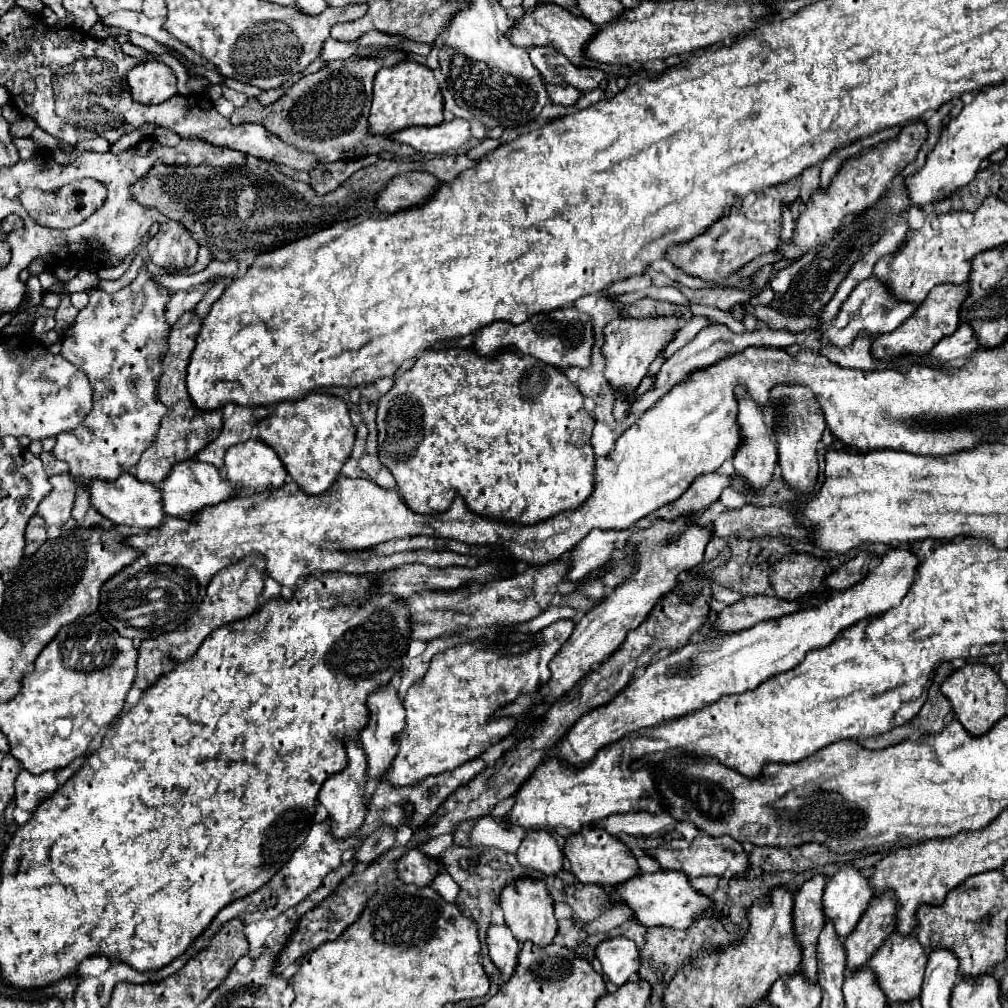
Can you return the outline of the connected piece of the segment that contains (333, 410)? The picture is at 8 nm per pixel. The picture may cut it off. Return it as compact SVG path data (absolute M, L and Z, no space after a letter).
M312 392L296 402L282 402L270 418L258 422L258 430L260 440L276 450L292 480L308 494L322 494L336 482L356 438L346 402L322 392Z

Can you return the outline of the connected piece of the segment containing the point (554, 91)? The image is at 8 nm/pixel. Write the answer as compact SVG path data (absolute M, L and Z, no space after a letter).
M546 86L546 88L552 98L550 102L560 104L560 106L574 106L578 102L578 98L582 96L582 92L572 86Z

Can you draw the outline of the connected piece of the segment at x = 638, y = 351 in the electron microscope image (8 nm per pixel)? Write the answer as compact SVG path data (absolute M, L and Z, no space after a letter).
M678 316L642 318L642 320L616 318L604 326L604 344L602 344L602 354L606 358L604 378L614 392L632 394L638 388L638 384L648 372L648 366L678 332L678 322L680 322Z

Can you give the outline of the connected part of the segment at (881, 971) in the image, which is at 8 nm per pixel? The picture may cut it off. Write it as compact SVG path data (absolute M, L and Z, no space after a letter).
M892 932L884 944L876 950L876 954L868 960L868 966L874 970L874 974L878 976L880 988L884 990L888 1002L908 1002L914 1000L920 994L920 986L922 986L922 978L924 978L924 968L926 968L926 952L922 948L922 944L918 942L918 938L914 934L900 934L900 932Z

